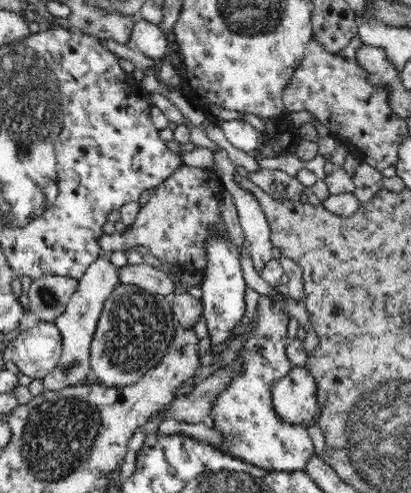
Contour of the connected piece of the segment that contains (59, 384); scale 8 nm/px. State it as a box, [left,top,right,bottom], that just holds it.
[43,254,119,391]

